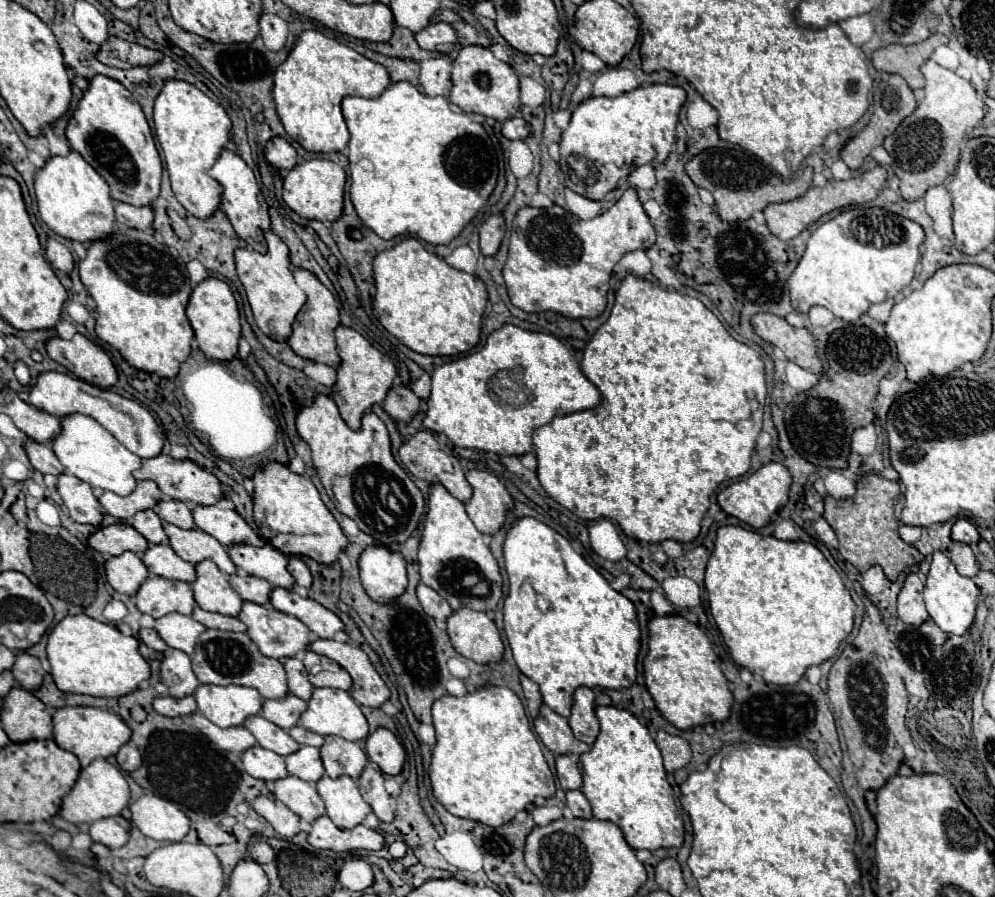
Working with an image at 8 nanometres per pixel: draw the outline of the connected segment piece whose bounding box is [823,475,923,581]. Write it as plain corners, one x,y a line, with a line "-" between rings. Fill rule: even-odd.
867,475
867,477
861,477
857,481
857,493
851,499
837,501
833,497
825,497
825,513
823,513
827,523
837,533
839,553
843,555
843,559
847,559
861,573
865,573
873,565
881,565
889,581
895,581
905,567
911,567
911,565
923,561
923,555
913,545
905,543
898,535
899,523
897,517
895,517
895,499
897,499
897,495
901,495
901,489
899,489
897,481
889,481
881,475

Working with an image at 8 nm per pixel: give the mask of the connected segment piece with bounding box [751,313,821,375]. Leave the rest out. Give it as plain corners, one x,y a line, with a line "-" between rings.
773,313
755,315
751,319
751,327
763,341
779,347
789,361
815,375
821,373
821,359
817,357
815,339
807,329
791,327
783,317

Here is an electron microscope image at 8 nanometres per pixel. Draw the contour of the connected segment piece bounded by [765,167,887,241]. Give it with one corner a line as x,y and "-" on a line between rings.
875,167
871,171
865,171
861,177
851,177
847,181
829,181
825,187
811,187
803,197
797,197
793,201
787,203
773,203
765,209
765,219
767,219
767,227
769,231
781,239
781,241
791,241
795,239
807,225
815,223
821,215
831,213
835,209
853,205
853,203
869,203
873,201
879,191
883,189
887,179
887,171
883,167

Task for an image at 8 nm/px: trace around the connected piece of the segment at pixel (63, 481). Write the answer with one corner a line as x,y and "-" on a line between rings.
61,473
57,479
57,491
63,499
67,515
77,523
89,523
97,527
103,519
103,511
91,491
91,485
69,473

